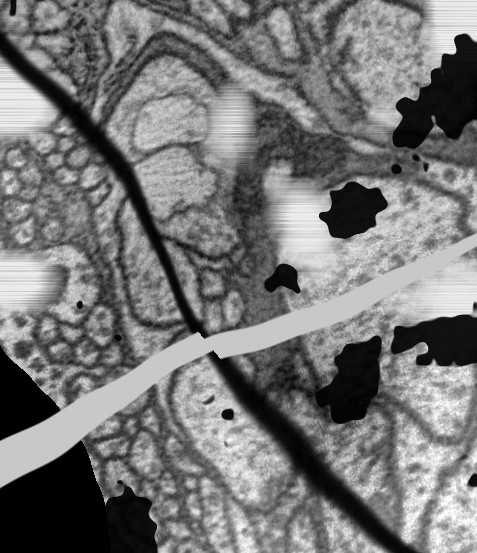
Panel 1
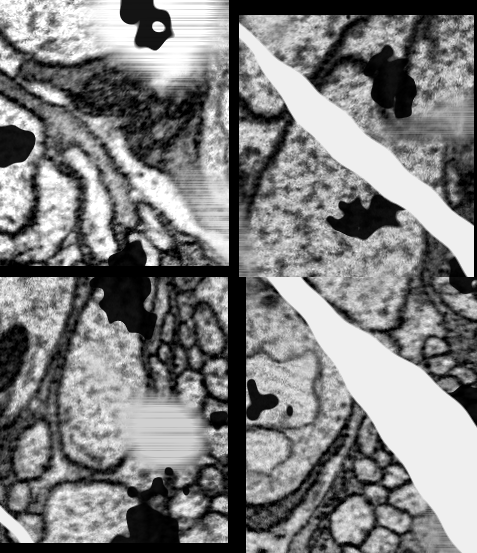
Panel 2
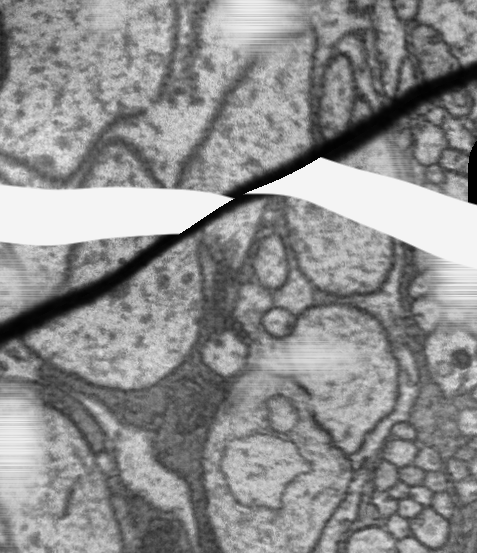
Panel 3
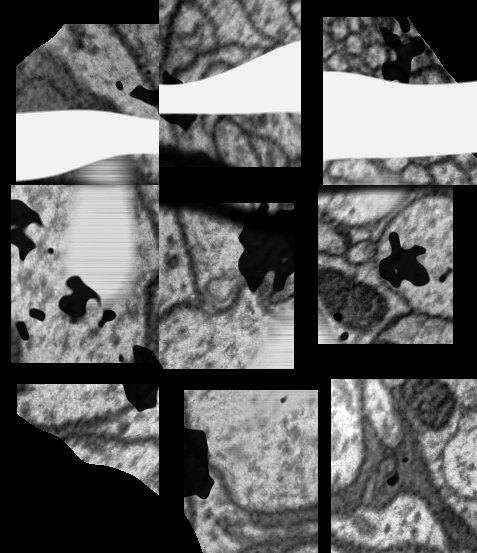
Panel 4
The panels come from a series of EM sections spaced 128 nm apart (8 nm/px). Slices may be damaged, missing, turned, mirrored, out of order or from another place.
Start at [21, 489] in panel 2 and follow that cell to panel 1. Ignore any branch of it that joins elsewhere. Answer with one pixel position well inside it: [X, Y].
[230, 307]

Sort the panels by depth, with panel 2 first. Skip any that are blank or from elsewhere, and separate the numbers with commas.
2, 1, 3, 4

